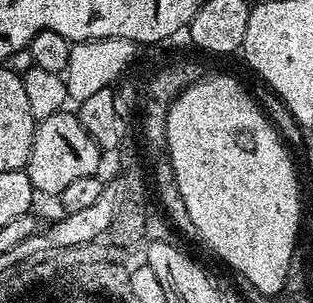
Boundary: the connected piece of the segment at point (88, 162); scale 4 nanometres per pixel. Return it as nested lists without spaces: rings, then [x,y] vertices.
[[[63,110],[37,121],[32,142],[32,154],[24,171],[32,182],[35,193],[61,197],[64,186],[76,182],[76,178],[99,175],[104,153],[90,137],[88,130],[73,111]]]

